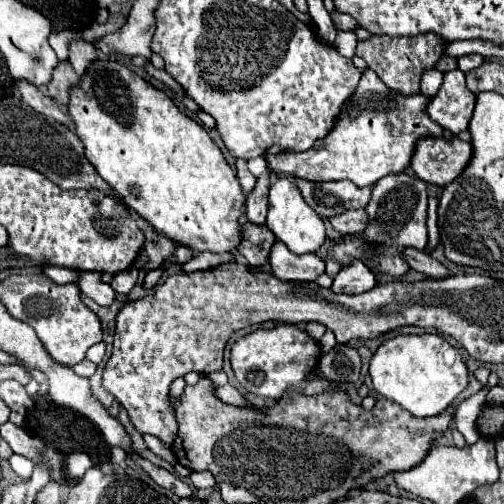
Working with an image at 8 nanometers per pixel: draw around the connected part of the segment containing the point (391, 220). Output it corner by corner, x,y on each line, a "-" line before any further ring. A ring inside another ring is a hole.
401,173
397,177
383,177
375,187
369,205
365,207
369,213
369,227
359,235
345,235
335,239
335,247
327,253
327,257
335,257
341,261
341,265
347,265
353,259
365,261
369,267
375,269
375,273
391,273
391,275
403,275
409,271
409,265
403,261
403,247
417,247
425,249
427,245
427,185
407,173
-
365,243
377,243
383,245
385,251
377,259
369,259
361,247

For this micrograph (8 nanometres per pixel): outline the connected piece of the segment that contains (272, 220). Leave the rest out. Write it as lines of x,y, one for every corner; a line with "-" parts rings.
279,177
271,183
269,189
269,213
267,213
267,223
269,231
283,241
293,253
303,255
303,253
315,253
321,243
325,241
325,225
321,221
321,217
305,203
305,199
301,197
299,189
295,187
291,177

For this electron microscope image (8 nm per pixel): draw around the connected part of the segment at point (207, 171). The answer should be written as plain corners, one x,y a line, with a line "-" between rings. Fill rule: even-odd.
97,59
69,91
67,113
85,145
85,157
133,213
193,251
235,251
241,241
245,193
215,141
199,123
181,113
165,91
147,83
121,61

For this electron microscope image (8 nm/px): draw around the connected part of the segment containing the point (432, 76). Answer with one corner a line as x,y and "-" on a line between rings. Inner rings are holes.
437,69
427,71
427,73
421,77
421,93
427,95
427,97
433,97
433,93
437,93
441,81
443,81
443,75
441,75

